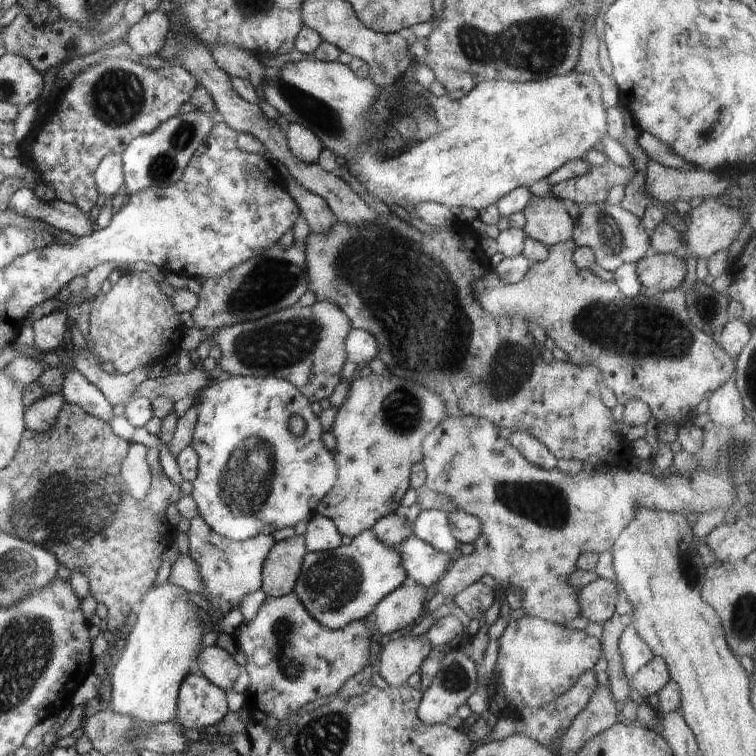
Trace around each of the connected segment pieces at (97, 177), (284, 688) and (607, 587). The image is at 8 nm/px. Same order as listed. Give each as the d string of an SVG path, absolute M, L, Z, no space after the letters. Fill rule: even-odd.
M110 154L98 164L94 172L94 182L98 194L104 195L108 201L123 191L124 172L121 154Z
M294 594L267 598L254 620L236 628L234 638L239 656L246 665L249 684L244 692L244 707L251 721L279 737L276 728L294 712L312 705L312 700L336 694L342 684L358 674L370 662L370 639L378 638L371 617L356 620L338 630L320 626L298 602ZM266 648L272 654L270 664L259 667L254 662L256 649Z
M598 577L580 588L576 594L580 617L590 622L604 624L615 614L617 598L616 586L610 580Z

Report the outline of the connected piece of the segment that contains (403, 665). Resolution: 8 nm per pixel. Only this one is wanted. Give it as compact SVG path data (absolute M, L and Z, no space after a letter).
M405 634L400 638L394 638L390 642L383 642L381 652L378 656L380 658L380 676L391 686L402 686L407 684L408 678L421 669L421 665L431 653L431 644L428 642L426 635L410 636Z

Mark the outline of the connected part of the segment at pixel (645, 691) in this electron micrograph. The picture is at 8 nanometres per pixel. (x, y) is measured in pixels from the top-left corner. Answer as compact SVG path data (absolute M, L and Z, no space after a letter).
M653 657L652 661L640 668L629 682L634 696L643 701L653 694L659 694L670 680L666 662L662 658Z

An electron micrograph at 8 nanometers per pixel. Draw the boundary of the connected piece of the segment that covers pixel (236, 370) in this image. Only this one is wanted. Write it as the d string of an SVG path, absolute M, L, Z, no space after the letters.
M328 300L316 301L312 306L290 306L263 318L226 326L213 335L222 351L218 365L222 372L233 376L274 376L290 382L311 403L328 399L342 378L342 368L347 362L345 341L352 329L350 318Z

